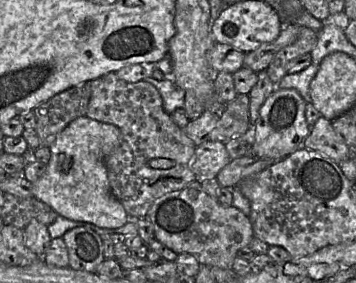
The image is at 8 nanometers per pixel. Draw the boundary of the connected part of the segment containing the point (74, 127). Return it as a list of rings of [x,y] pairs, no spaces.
[[[86,116],[73,120],[49,147],[50,160],[44,174],[32,183],[33,196],[50,206],[59,216],[92,223],[101,228],[119,228],[130,217],[112,194],[105,161],[121,143],[120,130]]]

